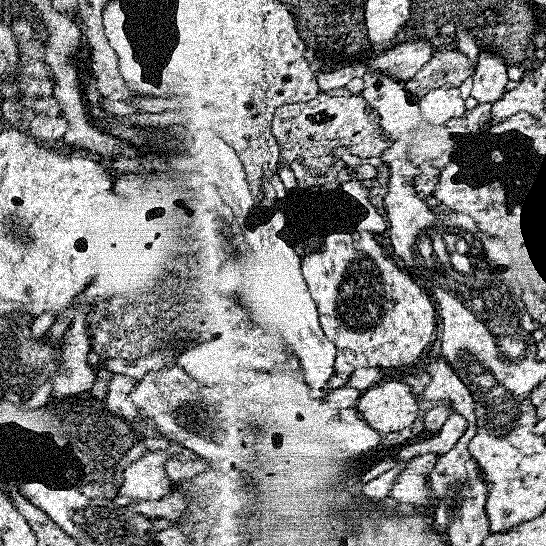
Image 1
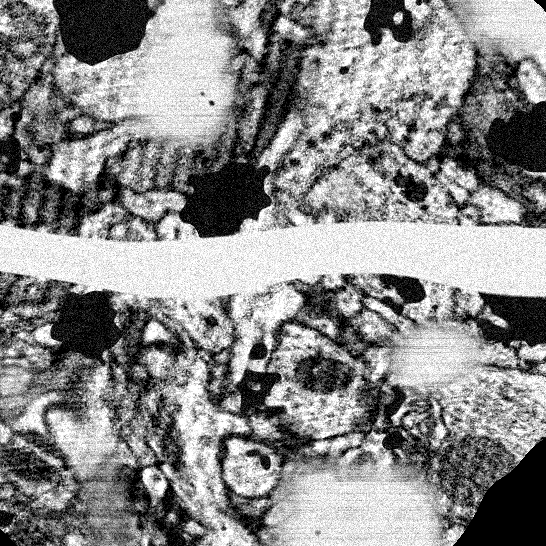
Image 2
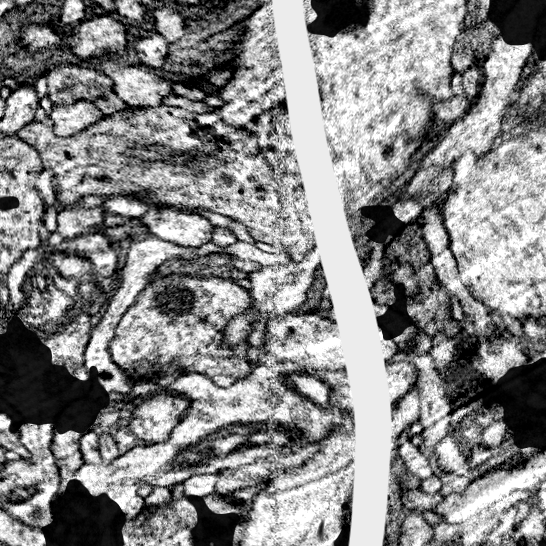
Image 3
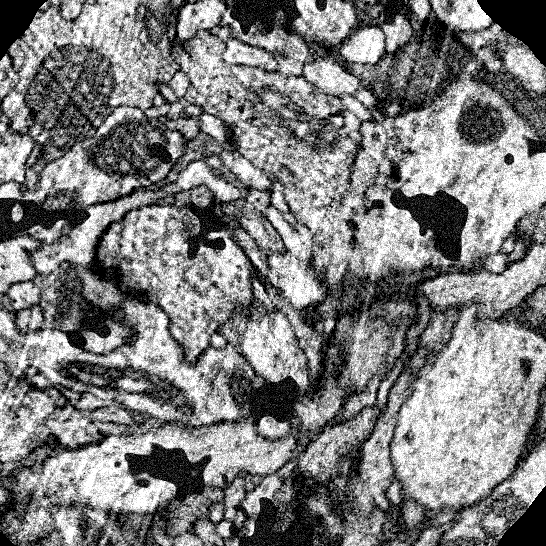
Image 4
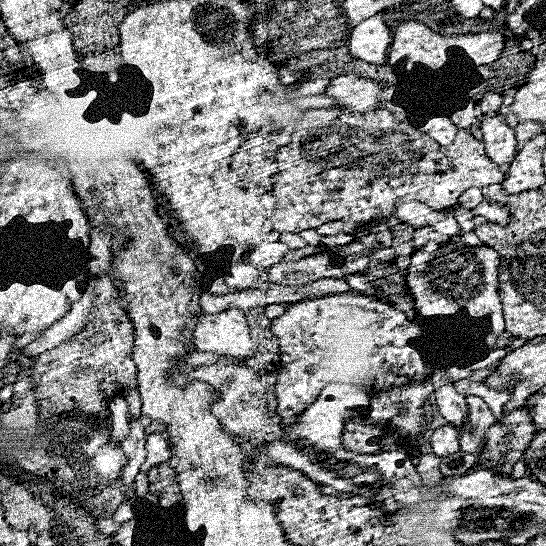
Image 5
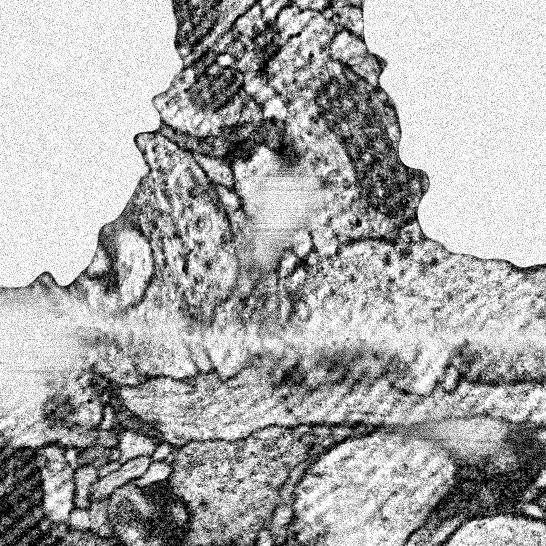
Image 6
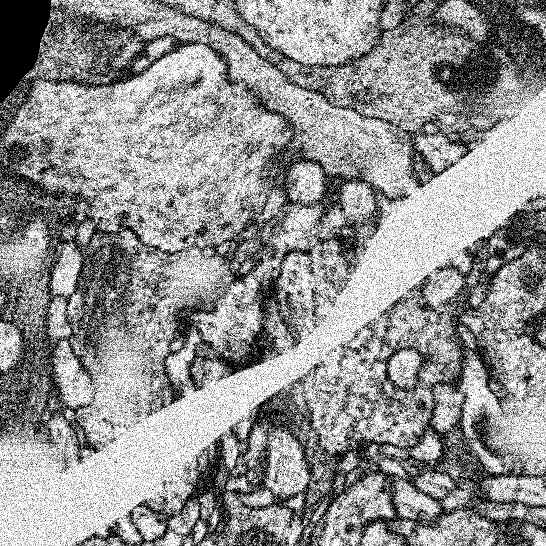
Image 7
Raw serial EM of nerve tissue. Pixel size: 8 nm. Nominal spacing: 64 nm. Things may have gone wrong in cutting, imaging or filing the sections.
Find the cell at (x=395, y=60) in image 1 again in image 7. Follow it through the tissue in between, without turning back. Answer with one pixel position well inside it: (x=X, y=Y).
(x=69, y=258)

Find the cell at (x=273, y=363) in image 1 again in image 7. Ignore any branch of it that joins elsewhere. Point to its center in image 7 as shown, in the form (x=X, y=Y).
(x=306, y=182)

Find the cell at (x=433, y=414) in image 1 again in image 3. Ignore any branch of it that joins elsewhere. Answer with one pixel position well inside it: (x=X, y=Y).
(x=108, y=452)

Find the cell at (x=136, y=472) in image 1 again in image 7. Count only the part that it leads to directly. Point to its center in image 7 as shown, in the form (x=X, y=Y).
(x=439, y=153)

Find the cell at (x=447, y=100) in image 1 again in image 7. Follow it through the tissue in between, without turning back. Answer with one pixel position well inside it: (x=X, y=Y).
(x=76, y=385)

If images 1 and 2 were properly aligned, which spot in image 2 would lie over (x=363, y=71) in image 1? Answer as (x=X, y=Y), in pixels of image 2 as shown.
(x=479, y=189)

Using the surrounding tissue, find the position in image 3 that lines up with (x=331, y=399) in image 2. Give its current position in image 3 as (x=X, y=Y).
(x=144, y=322)

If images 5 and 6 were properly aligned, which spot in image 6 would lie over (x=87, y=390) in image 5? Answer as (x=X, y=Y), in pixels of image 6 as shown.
(x=211, y=485)

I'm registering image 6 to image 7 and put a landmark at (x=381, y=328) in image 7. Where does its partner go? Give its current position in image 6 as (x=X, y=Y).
(x=177, y=286)

